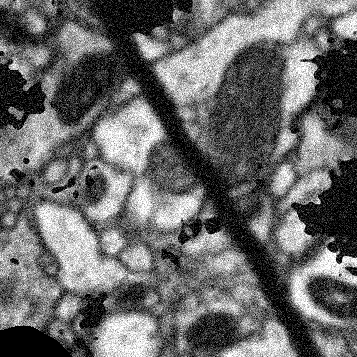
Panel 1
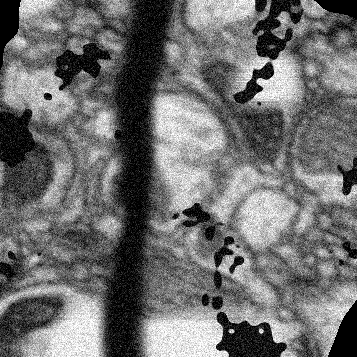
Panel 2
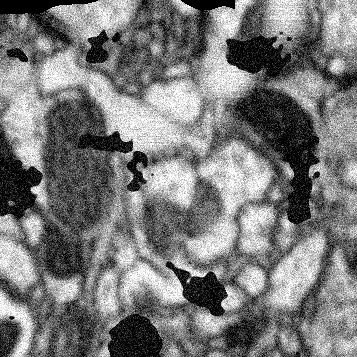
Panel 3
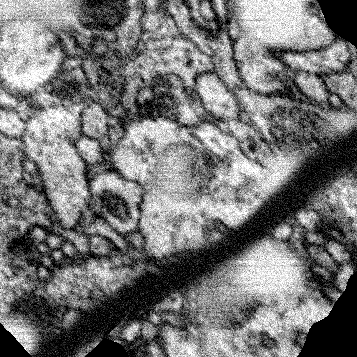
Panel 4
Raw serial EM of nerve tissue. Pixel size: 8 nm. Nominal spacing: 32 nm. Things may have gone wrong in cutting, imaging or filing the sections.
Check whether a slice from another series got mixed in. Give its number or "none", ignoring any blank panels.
none

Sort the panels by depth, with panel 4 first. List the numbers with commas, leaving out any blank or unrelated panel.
4, 1, 3, 2

